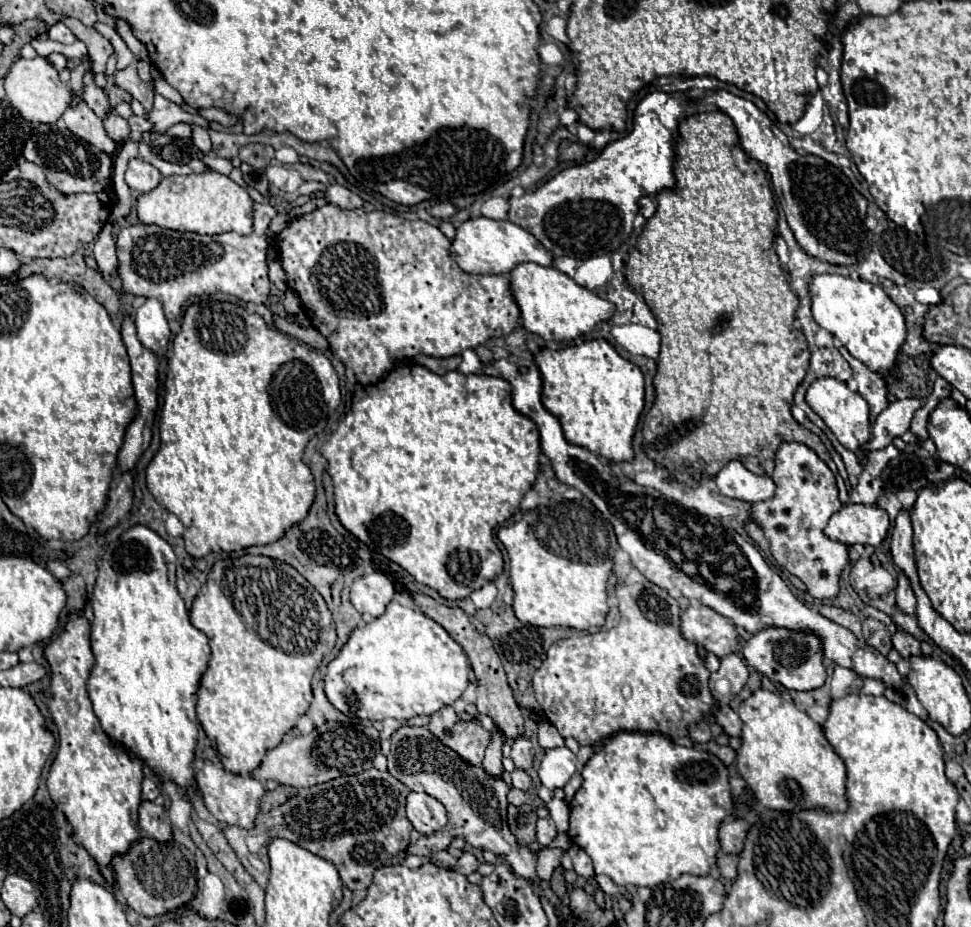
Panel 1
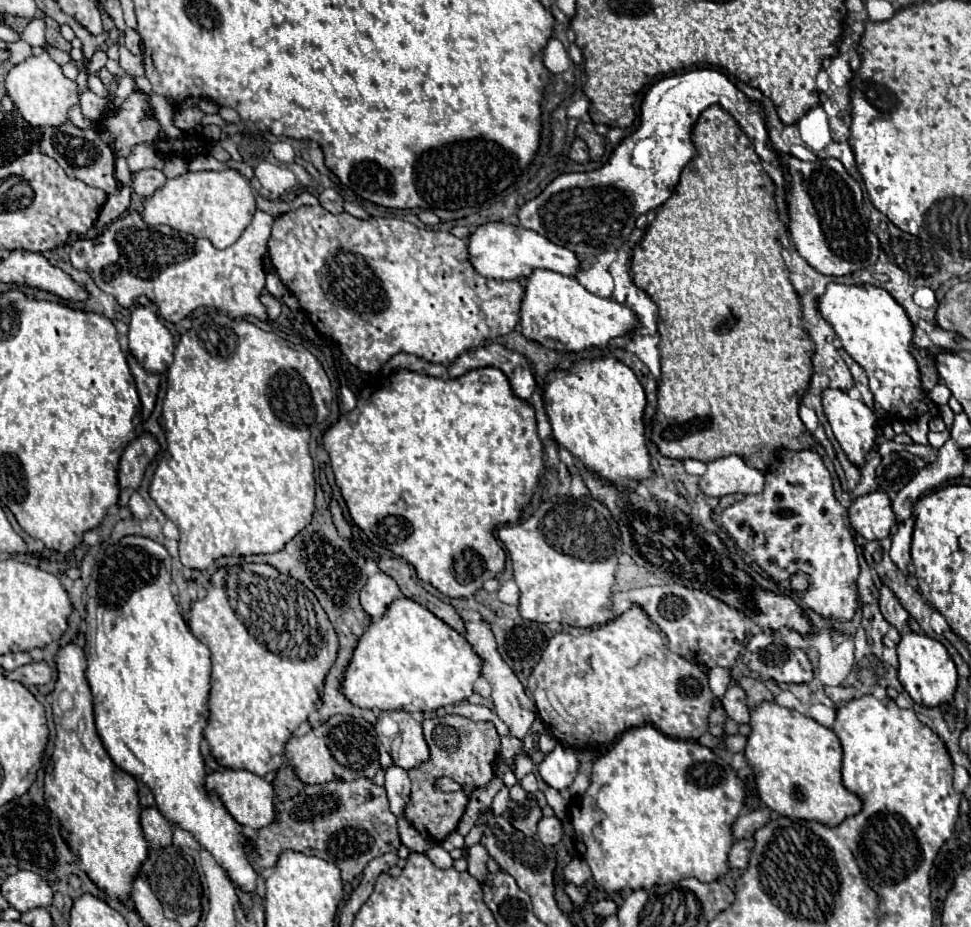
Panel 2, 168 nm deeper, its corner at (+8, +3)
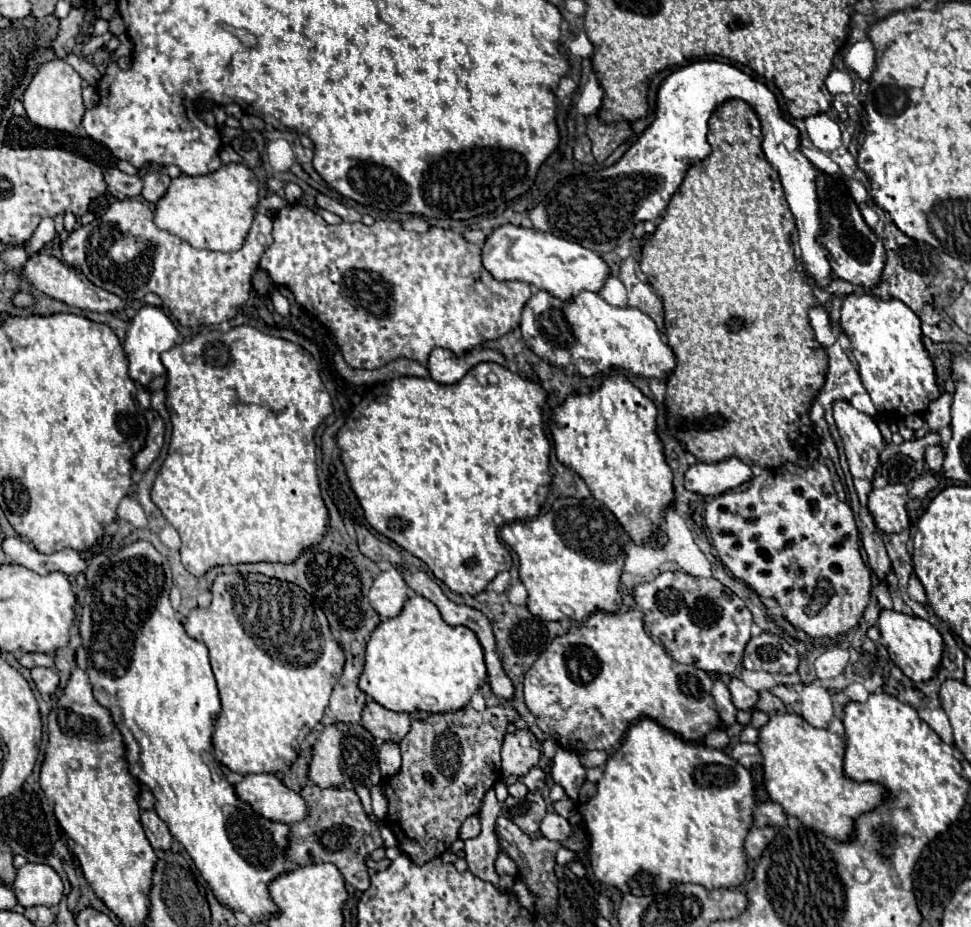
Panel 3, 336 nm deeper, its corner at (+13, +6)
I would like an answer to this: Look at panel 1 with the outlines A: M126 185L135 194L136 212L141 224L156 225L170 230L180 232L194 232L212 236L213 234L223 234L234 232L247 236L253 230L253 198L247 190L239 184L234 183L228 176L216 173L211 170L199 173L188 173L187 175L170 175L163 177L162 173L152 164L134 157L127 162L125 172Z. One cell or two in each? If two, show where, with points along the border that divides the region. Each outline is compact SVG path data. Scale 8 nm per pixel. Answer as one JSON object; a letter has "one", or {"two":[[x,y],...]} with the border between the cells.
{"A":{"two":[[163,177],[152,189],[135,194]]}}

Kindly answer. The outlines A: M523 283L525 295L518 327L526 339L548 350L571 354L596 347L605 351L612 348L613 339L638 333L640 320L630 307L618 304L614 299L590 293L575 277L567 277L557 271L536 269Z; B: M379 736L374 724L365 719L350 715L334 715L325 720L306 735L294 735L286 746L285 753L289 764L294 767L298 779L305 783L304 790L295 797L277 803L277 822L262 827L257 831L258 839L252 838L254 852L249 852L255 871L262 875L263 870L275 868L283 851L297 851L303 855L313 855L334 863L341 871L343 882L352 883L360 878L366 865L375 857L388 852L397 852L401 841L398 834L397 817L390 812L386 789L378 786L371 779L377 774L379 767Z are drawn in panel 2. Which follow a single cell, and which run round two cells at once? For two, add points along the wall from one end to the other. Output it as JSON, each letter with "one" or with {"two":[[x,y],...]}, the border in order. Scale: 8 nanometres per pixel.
{"A":"one","B":{"two":[[370,779],[358,777],[349,781],[335,779],[322,783],[305,784]]}}

